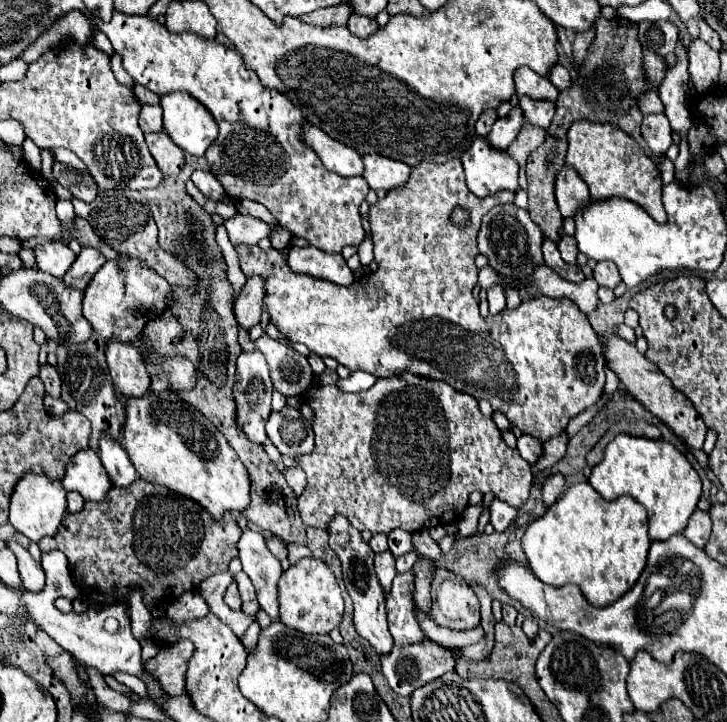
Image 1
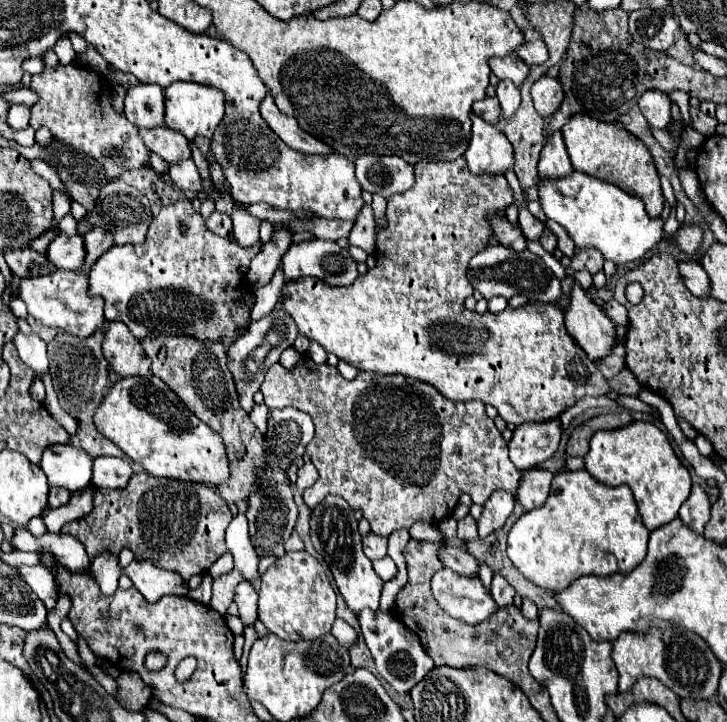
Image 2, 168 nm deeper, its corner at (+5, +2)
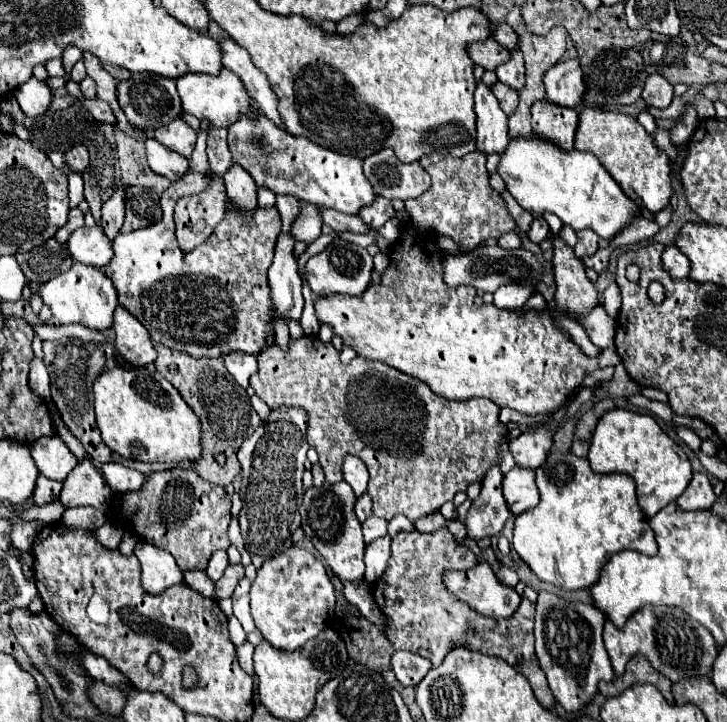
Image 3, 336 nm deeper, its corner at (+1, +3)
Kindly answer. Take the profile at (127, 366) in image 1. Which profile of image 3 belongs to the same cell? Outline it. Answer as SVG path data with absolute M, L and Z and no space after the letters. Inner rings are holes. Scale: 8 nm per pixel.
M121 305L115 309L113 331L115 331L115 347L127 363L141 367L155 361L157 353L153 349L149 331L139 321L135 321L135 317Z

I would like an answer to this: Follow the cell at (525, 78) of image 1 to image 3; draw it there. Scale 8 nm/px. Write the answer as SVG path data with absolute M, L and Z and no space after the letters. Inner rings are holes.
M487 37L485 41L479 43L469 43L467 53L475 65L481 65L483 69L491 71L497 69L497 65L501 65L509 57L509 51L503 49L503 45L499 45L493 37Z

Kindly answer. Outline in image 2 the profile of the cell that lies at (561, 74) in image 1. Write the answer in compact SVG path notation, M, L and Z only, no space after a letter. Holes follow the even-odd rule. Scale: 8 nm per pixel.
M537 38L537 40L533 40L533 42L525 42L525 44L517 50L517 56L521 56L521 58L527 62L527 66L539 66L539 64L547 62L547 58L549 58L547 52L549 52L549 50L547 50L545 42L543 42L541 38Z

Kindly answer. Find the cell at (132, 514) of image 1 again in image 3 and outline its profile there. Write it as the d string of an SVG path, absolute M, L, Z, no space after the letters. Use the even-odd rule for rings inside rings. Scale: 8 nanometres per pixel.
M177 465L161 473L151 473L147 485L139 493L125 493L123 501L113 503L111 513L115 513L115 519L123 527L135 529L139 539L167 549L183 571L205 569L215 549L231 545L227 537L231 499L225 487L201 479L191 467Z

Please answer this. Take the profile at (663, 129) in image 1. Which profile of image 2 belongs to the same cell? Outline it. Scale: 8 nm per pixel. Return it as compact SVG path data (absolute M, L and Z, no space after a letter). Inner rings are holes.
M649 90L639 100L641 114L645 116L645 120L649 122L651 128L667 128L669 126L669 122L671 122L669 106L671 106L671 102L669 102L667 94L655 92L655 90Z

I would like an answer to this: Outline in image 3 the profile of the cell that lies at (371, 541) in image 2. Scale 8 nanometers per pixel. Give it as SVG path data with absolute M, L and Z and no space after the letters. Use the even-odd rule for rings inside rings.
M371 515L361 525L363 525L363 537L365 537L365 541L373 541L375 537L385 537L387 535L387 521L383 517Z

